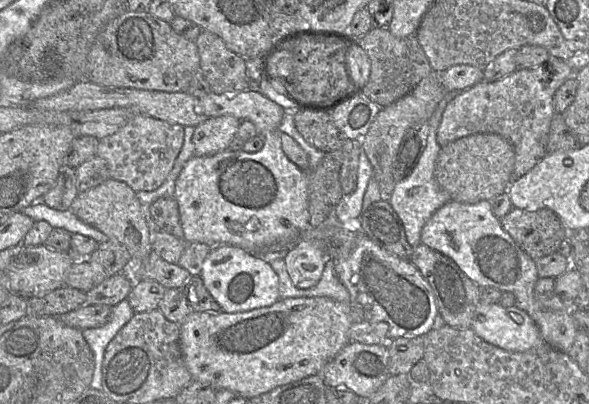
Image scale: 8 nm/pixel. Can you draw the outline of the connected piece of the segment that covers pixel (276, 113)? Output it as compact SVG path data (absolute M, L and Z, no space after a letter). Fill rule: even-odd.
M246 90L236 94L209 93L198 98L201 113L208 118L230 115L252 122L258 134L277 131L285 110L259 92Z

